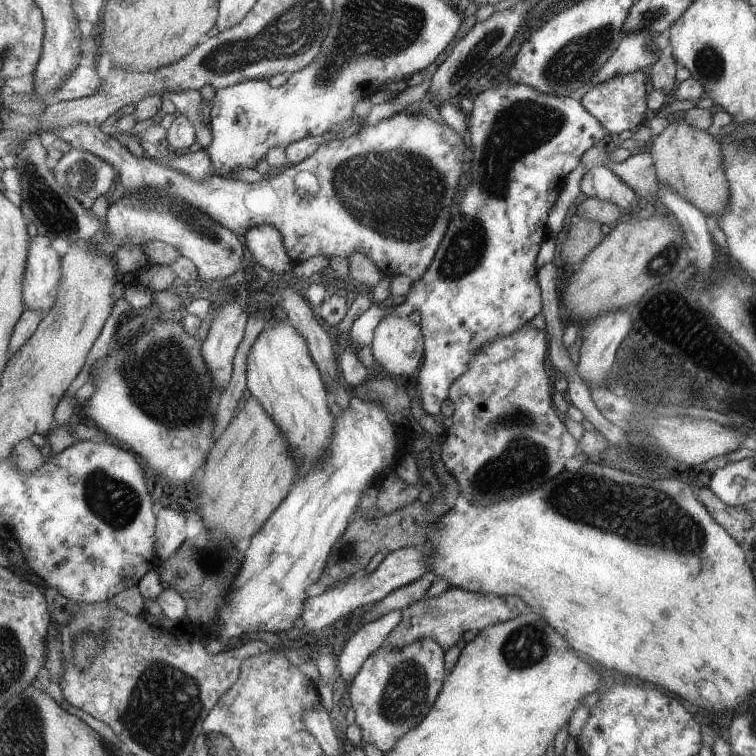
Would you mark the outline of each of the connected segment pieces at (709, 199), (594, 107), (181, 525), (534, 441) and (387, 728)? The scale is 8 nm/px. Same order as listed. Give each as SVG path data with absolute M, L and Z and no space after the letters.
M681 114L681 122L668 121L669 125L661 134L653 136L651 140L652 150L650 152L655 166L657 180L668 188L680 193L692 206L698 207L703 215L720 217L727 212L731 200L729 189L729 178L725 173L722 145L714 139L707 131L698 130L688 125Z
M642 69L630 74L614 75L608 80L596 83L579 98L582 105L597 119L615 138L624 130L632 130L642 124L646 112L646 74Z
M162 508L156 525L159 560L167 559L186 540L186 518L174 508Z
M530 322L522 326L515 333L502 337L490 345L485 345L476 355L472 362L469 363L469 369L462 377L453 383L449 390L449 399L454 402L455 412L452 415L453 424L445 430L441 443L441 459L444 466L451 472L452 476L458 481L459 492L462 498L466 498L472 505L480 505L481 507L493 507L500 501L507 501L520 497L521 494L539 489L547 484L548 481L556 478L566 468L566 460L570 460L572 456L578 456L578 442L574 440L574 436L568 432L568 428L564 426L564 422L560 420L560 416L556 414L554 406L552 406L552 386L550 386L550 378L546 374L546 332L544 330L534 329L530 327Z
M434 639L414 641L403 649L393 649L384 644L376 649L360 667L358 674L350 684L350 704L354 708L355 723L362 730L362 745L372 744L383 753L394 748L396 741L405 736L408 731L415 729L419 722L430 712L434 701L440 694L445 681L444 655L446 651Z

